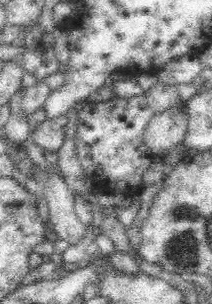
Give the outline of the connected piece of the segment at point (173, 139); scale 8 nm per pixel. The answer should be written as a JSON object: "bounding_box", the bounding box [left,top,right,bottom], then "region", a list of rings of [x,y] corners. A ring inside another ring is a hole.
{"bounding_box":[144,107,188,156],"region":[[[169,107],[156,112],[144,128],[144,142],[153,155],[164,156],[184,140],[188,118],[185,113]]]}

